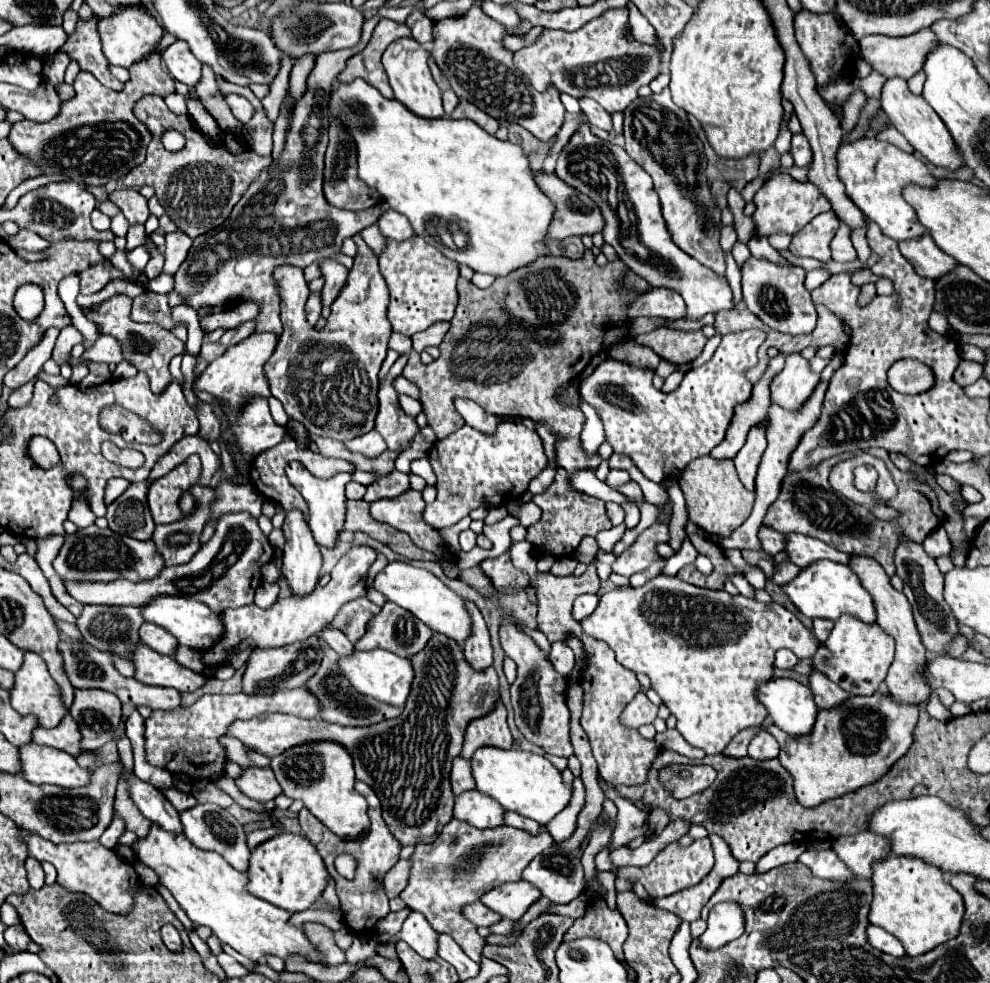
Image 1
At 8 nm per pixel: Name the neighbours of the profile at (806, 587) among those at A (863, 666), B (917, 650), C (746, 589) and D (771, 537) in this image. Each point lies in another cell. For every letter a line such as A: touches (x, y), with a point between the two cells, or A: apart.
A: touches (854, 616)
B: touches (864, 589)
C: apart
D: apart

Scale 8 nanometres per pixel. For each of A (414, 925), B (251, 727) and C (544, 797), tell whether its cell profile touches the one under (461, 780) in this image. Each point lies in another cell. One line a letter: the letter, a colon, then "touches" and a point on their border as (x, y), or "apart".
A: apart
B: touches (449, 775)
C: touches (472, 774)

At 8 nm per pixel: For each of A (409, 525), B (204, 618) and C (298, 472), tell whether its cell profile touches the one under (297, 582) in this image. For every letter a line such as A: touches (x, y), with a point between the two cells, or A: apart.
A: apart
B: apart
C: touches (312, 533)

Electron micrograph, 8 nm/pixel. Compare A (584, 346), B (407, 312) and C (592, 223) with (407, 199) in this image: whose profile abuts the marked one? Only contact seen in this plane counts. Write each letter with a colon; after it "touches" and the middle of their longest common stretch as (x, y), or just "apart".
A: touches (521, 267)
B: touches (445, 255)
C: touches (550, 201)

